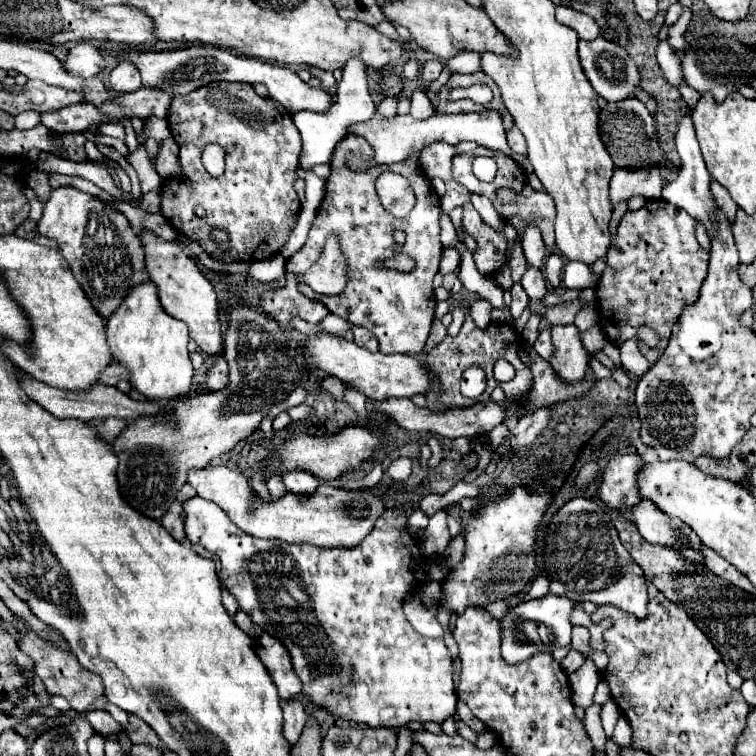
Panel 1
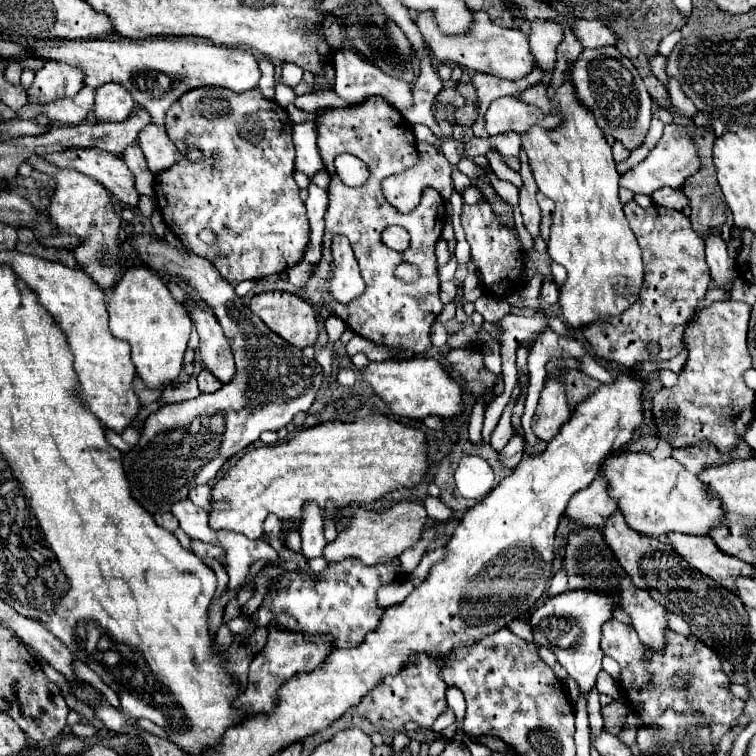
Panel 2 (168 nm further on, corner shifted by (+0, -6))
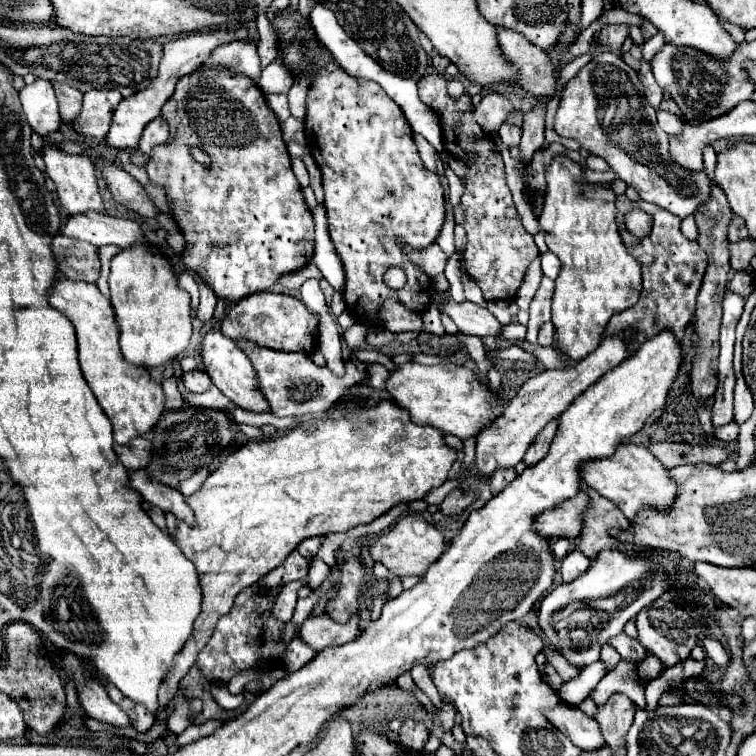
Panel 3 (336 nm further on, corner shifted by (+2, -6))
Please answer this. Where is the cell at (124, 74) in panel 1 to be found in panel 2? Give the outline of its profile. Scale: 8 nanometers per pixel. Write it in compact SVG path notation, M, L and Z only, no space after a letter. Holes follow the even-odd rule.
M108 82L96 90L94 116L102 122L118 122L124 120L136 102L128 94L128 90L118 82Z

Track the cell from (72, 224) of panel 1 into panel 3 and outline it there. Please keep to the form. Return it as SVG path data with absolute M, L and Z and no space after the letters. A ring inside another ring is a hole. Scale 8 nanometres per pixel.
M46 144L46 174L56 184L58 192L58 206L68 214L78 214L86 210L102 210L102 198L96 184L96 170L86 154L66 154L64 150L58 150L56 144Z

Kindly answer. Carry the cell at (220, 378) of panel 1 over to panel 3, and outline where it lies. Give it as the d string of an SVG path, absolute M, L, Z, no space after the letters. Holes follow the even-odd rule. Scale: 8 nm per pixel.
M202 370L184 372L184 374L182 374L182 382L184 382L184 386L186 386L190 392L194 392L194 394L206 392L206 390L208 390L208 386L212 384L210 376L208 376L206 372L202 372Z

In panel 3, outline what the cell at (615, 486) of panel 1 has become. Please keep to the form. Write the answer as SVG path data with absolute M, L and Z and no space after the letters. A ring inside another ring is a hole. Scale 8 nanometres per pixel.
M578 492L574 498L564 500L560 506L542 512L534 518L534 532L546 540L568 538L574 540L582 528L582 514L588 506L588 494Z

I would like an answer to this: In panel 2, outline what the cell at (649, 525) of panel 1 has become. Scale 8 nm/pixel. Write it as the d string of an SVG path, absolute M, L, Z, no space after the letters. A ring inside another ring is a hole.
M668 534L668 544L696 570L700 570L704 576L716 580L720 586L734 592L732 578L734 576L752 576L752 568L722 552L712 538L700 538L700 536L686 536L686 534Z

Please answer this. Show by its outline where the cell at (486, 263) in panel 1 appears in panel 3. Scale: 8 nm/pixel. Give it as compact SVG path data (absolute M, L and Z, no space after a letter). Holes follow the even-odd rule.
M426 74L418 80L418 94L420 100L440 116L446 152L462 160L468 168L464 178L466 190L462 194L462 206L466 214L464 230L468 236L466 250L462 252L464 270L480 286L486 300L514 300L528 264L540 252L532 234L528 234L522 226L514 206L506 184L502 156L496 152L496 144L492 142L490 134L486 134L472 116L474 106L470 102L470 94L464 92L460 98L452 98L448 94L446 82L448 80L444 74Z

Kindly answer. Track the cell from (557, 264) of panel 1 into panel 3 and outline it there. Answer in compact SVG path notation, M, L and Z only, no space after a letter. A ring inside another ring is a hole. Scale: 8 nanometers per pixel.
M542 278L542 284L530 304L530 322L526 324L526 330L528 330L528 336L526 340L528 342L536 342L536 336L538 336L538 328L540 324L548 322L550 320L550 302L552 302L552 294L554 294L554 280L550 278Z

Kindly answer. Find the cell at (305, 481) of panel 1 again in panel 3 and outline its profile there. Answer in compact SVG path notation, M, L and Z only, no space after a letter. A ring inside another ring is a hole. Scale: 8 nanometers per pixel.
M310 538L310 540L300 542L296 550L298 550L298 552L300 552L300 554L306 558L306 560L312 560L312 558L316 556L316 552L318 552L320 544L322 544L322 540L320 540L320 538Z

